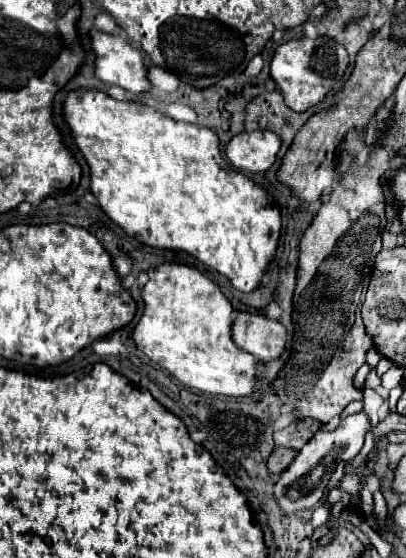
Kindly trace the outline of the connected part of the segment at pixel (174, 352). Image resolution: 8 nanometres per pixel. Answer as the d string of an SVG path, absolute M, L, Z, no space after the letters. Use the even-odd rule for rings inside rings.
M181 263L151 267L147 275L149 281L141 289L143 317L133 331L137 349L187 387L209 395L251 395L257 359L231 341L233 307L219 287L197 269Z

